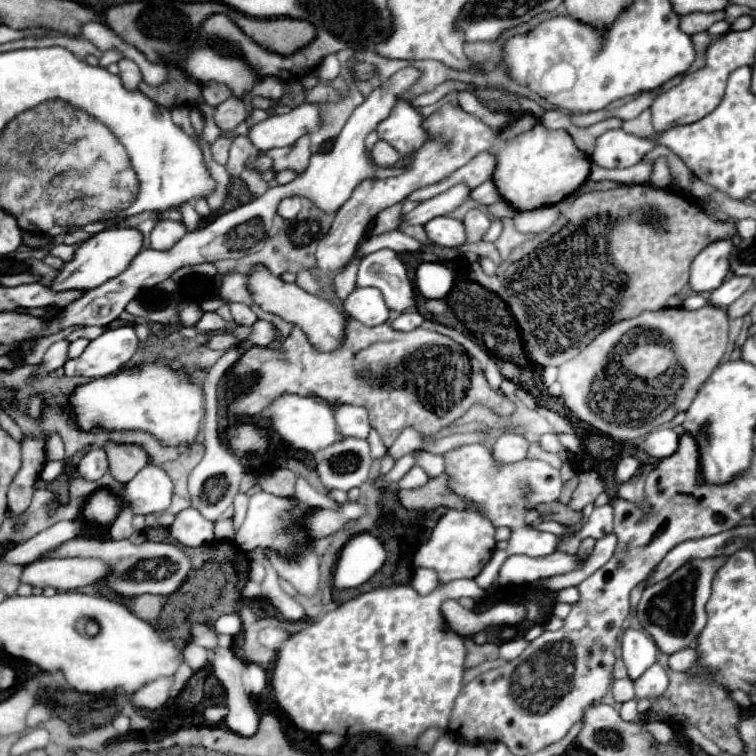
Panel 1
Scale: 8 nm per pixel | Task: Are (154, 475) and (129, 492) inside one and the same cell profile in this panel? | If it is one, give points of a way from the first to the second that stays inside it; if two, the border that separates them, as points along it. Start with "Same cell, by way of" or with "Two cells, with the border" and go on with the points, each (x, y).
Same cell, by way of (142, 489)

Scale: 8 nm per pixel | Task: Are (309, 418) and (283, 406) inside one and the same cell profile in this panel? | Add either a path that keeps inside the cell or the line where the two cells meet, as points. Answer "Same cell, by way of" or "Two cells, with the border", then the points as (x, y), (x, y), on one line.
Same cell, by way of (295, 416)

